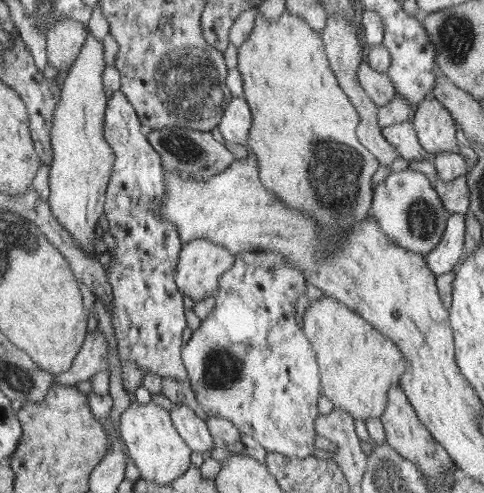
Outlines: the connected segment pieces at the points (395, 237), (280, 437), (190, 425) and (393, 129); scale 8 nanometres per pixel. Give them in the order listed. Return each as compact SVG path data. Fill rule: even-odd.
M410 168L391 172L381 183L373 187L372 216L379 228L396 246L402 246L421 255L427 255L442 239L448 212L442 204L428 176Z
M243 251L235 255L235 264L219 278L219 290L215 294L215 305L212 312L203 320L196 330L192 332L186 348L183 350L183 358L186 363L192 390L194 391L199 406L202 406L208 417L220 417L230 420L239 429L243 436L256 438L262 446L267 447L268 453L284 454L288 457L307 458L313 455L315 450L314 438L315 420L318 417L318 397L321 393L319 366L315 354L311 349L310 341L304 331L298 327L294 314L296 314L296 302L306 292L306 277L302 271L292 266L283 254L276 251Z
M181 402L174 403L170 413L176 431L179 432L188 447L202 453L203 456L209 455L216 443L212 439L207 424L188 405Z
M410 118L404 122L394 123L381 129L382 135L400 156L407 161L426 160L429 155L426 149L418 142L418 137Z

